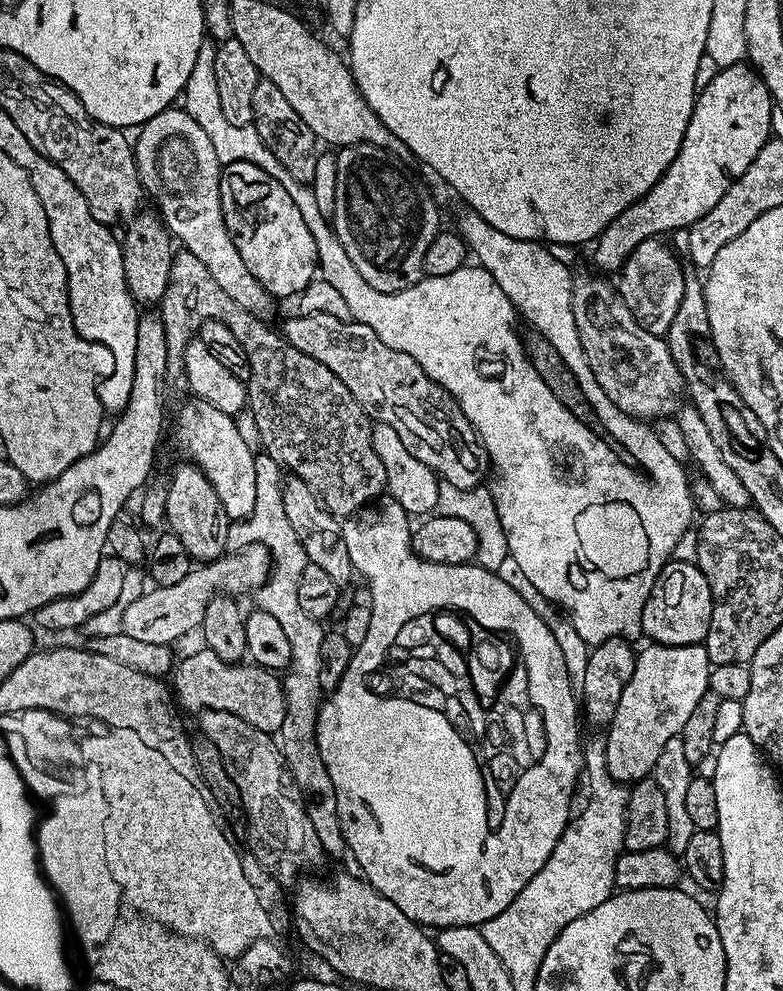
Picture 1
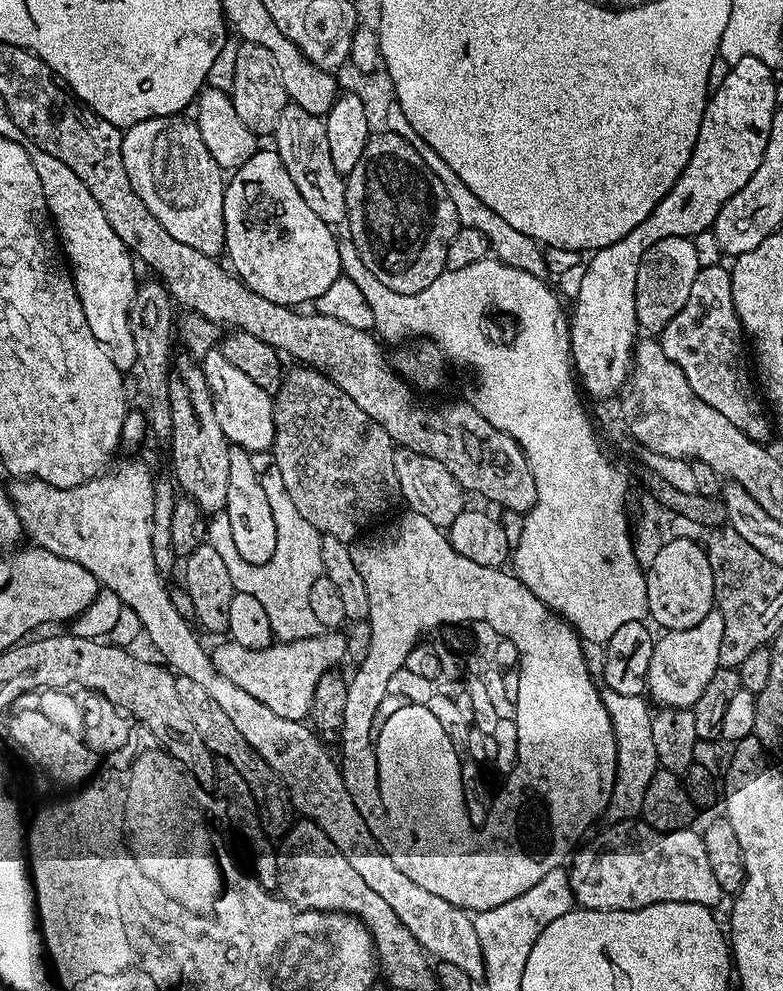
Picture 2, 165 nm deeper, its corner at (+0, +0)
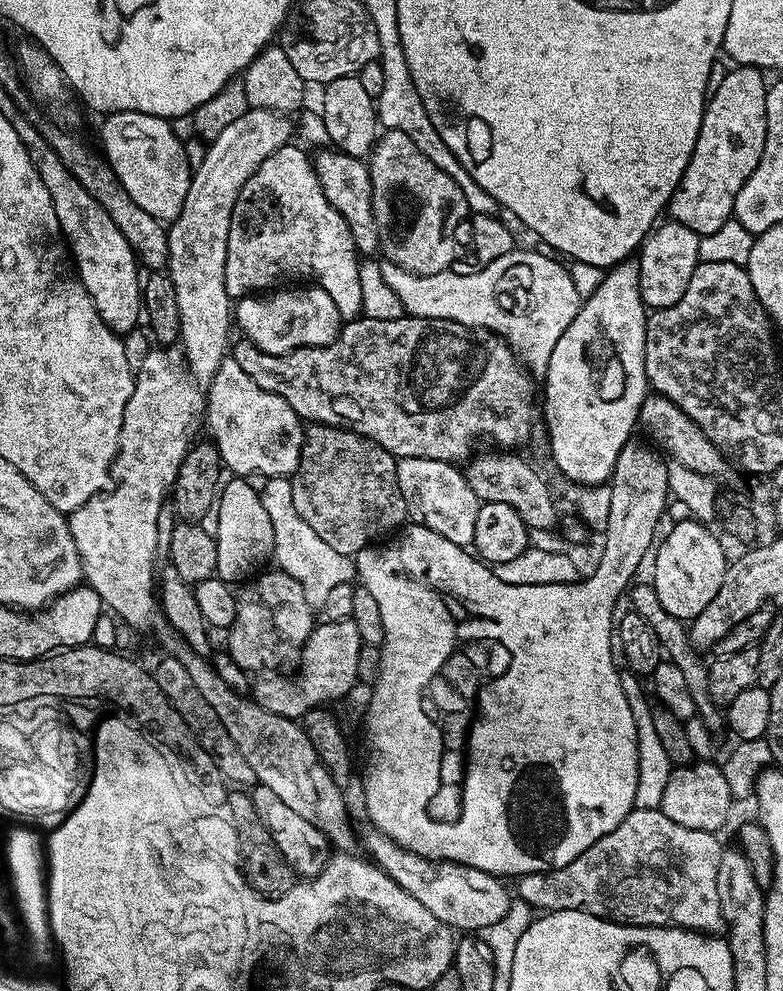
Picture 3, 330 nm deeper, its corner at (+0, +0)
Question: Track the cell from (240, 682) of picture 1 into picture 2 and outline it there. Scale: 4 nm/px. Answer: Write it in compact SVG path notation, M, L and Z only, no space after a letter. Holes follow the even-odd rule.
M322 630L317 636L302 638L294 642L274 642L262 650L250 650L246 646L238 646L231 638L225 639L225 644L220 644L211 649L212 664L222 674L222 678L230 678L234 686L246 690L253 698L258 698L262 706L274 710L278 718L290 718L291 720L303 721L311 710L311 699L314 698L314 688L318 680L326 671L335 669L340 663L346 660L349 655L349 637L342 634L340 630Z

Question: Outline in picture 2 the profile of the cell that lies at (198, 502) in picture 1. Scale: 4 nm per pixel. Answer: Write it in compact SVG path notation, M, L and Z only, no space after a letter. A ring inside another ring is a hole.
M180 354L173 359L168 375L168 397L172 419L171 475L179 491L205 514L225 511L230 486L230 445L226 434L222 434L222 426L218 426L218 414L214 414L206 374L193 357Z

